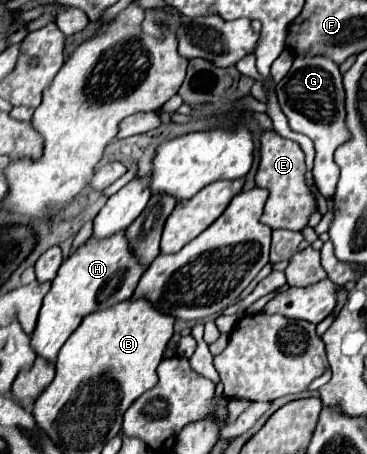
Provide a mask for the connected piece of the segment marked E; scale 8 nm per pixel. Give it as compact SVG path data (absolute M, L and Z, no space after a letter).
M273 131L261 133L261 151L259 151L259 169L255 175L257 187L267 187L269 199L265 203L265 211L261 221L273 229L291 229L301 231L307 225L307 219L313 211L313 197L309 193L305 181L305 153L299 143L291 139L283 139Z

